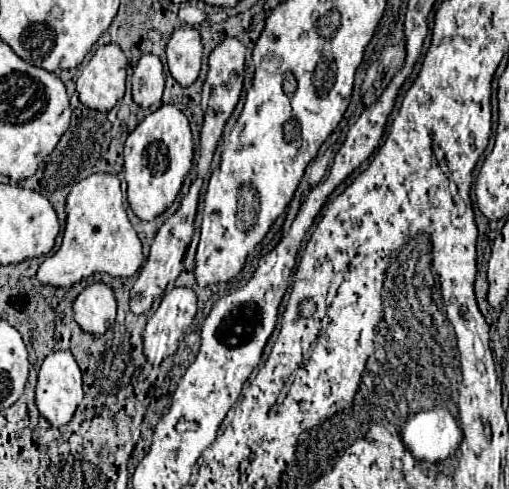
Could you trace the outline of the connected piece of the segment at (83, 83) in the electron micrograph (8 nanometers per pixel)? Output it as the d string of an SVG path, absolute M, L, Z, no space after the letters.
M117 43L101 45L77 79L79 101L97 111L109 111L123 99L126 89L127 57Z

